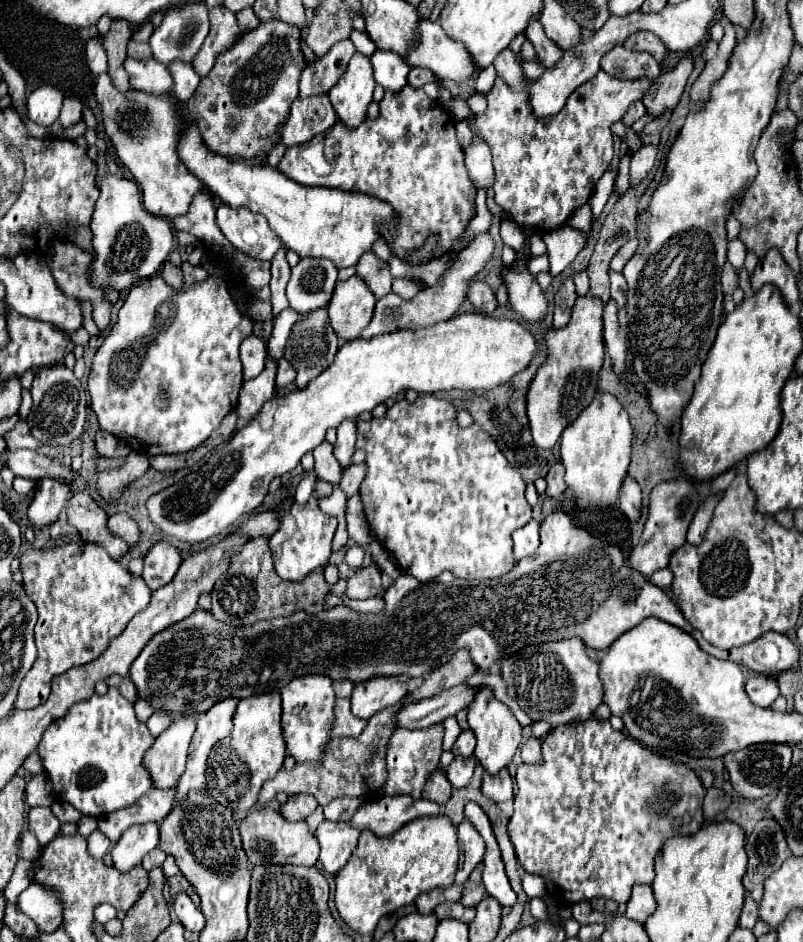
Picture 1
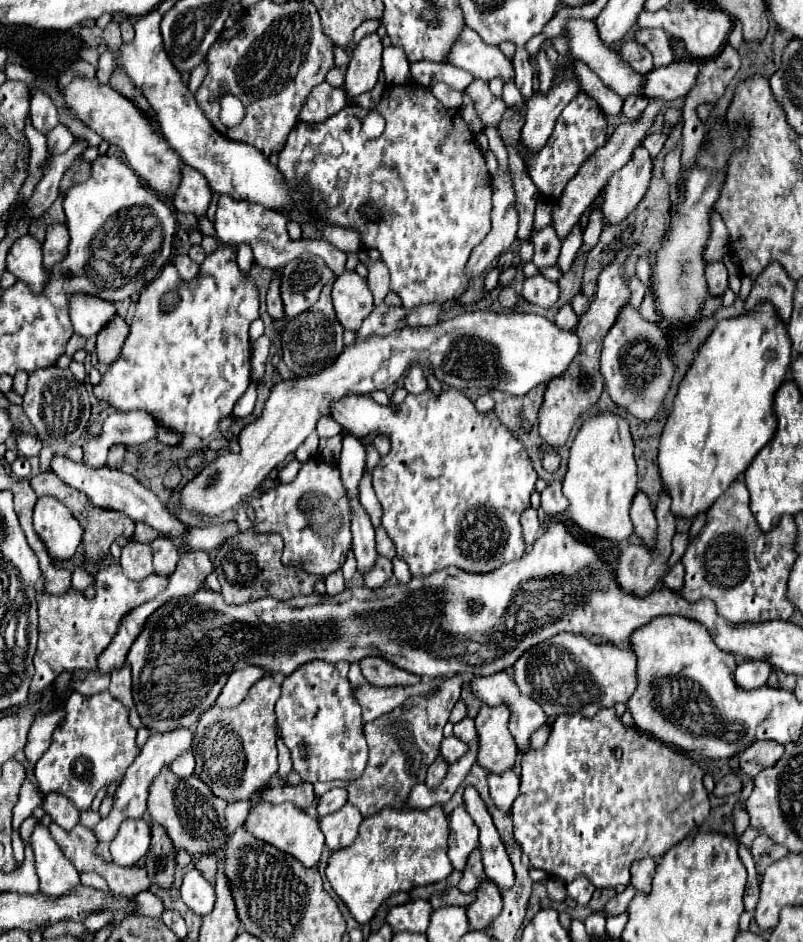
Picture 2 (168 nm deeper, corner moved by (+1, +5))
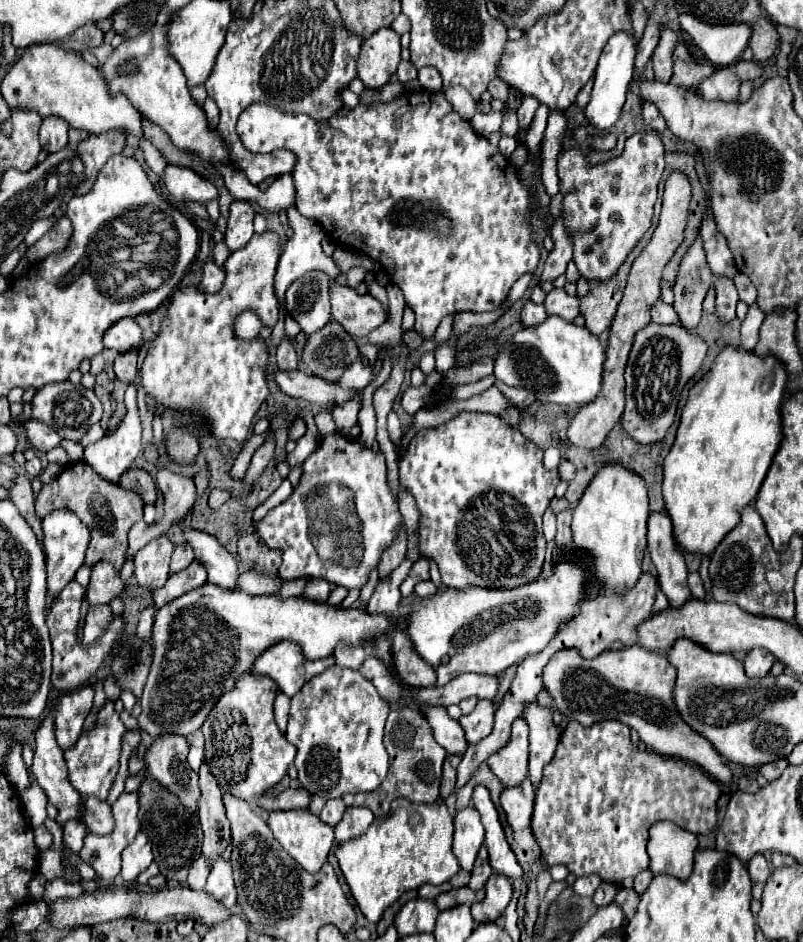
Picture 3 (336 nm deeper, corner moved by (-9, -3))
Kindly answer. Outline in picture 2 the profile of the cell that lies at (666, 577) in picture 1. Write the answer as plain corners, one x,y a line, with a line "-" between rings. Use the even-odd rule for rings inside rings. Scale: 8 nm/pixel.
676,563
672,567
672,571
666,575
666,587
672,589
672,591
680,591
684,587
684,565
682,563

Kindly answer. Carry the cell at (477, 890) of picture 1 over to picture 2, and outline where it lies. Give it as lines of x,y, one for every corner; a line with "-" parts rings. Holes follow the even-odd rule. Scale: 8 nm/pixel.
474,849
468,857
466,869
462,871
462,879
458,883
458,889
464,893
476,891
476,887
486,879
484,875
484,867
482,867
482,859
480,859
480,849

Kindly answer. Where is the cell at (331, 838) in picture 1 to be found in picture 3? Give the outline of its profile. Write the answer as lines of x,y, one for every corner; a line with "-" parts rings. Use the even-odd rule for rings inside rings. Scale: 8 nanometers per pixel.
348,807
344,813
344,819
334,827
336,833
336,843
344,843
348,839
360,837
368,831
368,827
372,825
374,815
372,811
364,809
364,807

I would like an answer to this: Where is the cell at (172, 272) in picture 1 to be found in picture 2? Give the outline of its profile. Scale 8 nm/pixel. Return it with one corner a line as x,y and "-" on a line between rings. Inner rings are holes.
178,255
178,257
174,259
174,265
176,265
176,269
178,269
178,273
180,273
180,277
182,277
184,281
190,281
190,279
196,279
196,277
198,277
200,265
194,263
188,255

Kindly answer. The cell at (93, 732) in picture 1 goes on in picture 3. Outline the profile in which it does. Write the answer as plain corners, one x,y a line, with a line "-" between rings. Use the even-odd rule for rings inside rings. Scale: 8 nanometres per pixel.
106,701
98,709
94,727
90,731
84,731
72,749
64,751
64,761
68,767
68,779
80,795
94,795
100,801
106,799
110,785
112,785
116,771
118,771
118,759
122,753
124,733
126,733
126,727
122,725
120,715
116,713
114,708
114,703

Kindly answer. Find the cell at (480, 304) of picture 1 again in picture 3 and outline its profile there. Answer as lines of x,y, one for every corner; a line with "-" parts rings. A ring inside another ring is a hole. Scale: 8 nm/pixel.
526,301
524,307
522,307
520,317
522,317
522,323
524,325
534,327
534,325
540,325
548,315
546,315
546,311
544,311
542,305
536,305
534,301

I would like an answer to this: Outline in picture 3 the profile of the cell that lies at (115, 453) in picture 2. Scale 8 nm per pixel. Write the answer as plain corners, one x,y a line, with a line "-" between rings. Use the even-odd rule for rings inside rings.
130,469
128,473
124,473
120,477
118,485
126,487
126,489
132,489
134,493
138,491
138,495
144,499
144,503
154,503
156,501
156,483
152,481
148,471
144,471
144,469

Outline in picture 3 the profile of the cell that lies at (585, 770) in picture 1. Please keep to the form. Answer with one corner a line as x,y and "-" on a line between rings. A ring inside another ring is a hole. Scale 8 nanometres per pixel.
570,721
536,789
532,833
548,867
566,865
576,877
596,873
604,883
620,885
626,877
636,877
648,869
646,843
654,823
672,821
694,835
708,835
718,825
718,797
720,787
700,771
700,767
656,751
640,751
632,745
628,725
620,721
600,721
584,727

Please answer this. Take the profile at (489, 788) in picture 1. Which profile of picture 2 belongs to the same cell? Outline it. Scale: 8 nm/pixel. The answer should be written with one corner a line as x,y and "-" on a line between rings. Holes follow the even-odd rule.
512,769
500,775
490,773
488,785
490,785
490,797
500,807
500,811
506,813
520,793
520,777

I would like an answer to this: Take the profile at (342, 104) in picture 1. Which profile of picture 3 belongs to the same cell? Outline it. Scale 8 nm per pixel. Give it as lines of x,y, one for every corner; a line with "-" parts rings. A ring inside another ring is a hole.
384,27
362,43
358,57
358,79
368,89
384,87
400,63
400,35

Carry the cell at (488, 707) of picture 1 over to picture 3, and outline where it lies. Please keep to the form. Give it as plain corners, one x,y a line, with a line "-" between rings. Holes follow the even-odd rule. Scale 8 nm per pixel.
522,717
512,723
506,747
488,759
488,767
506,787
514,787
528,777
528,725

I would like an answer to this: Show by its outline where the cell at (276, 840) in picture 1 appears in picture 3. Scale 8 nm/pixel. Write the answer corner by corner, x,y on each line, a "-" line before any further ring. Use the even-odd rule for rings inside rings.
292,809
292,811
272,811
268,817
268,827
272,829
276,841
286,849
286,853
296,859
308,873
318,873
326,863
330,849
334,847
334,829
320,821
318,815
308,809

